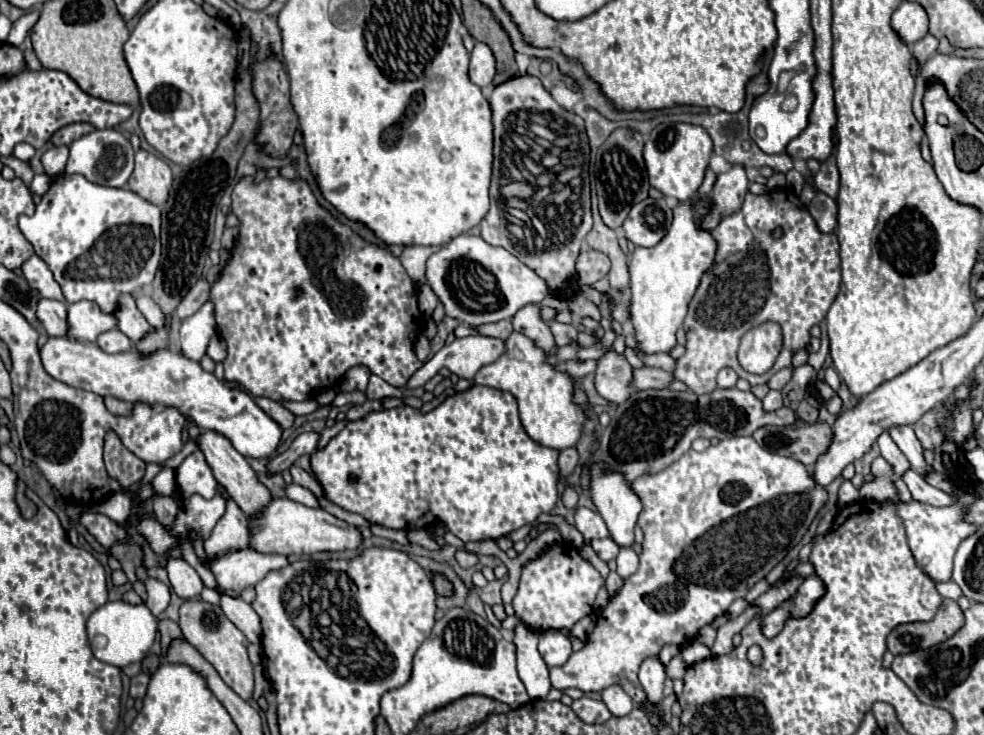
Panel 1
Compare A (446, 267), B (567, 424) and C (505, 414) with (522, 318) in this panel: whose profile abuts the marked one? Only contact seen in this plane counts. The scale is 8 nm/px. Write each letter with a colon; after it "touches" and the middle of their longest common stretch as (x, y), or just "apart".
A: touches (521, 307)
B: touches (532, 340)
C: apart

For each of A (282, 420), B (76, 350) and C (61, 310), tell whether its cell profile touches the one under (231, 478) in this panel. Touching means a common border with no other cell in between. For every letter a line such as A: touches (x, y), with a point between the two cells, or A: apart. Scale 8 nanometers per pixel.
A: apart
B: touches (227, 439)
C: apart

